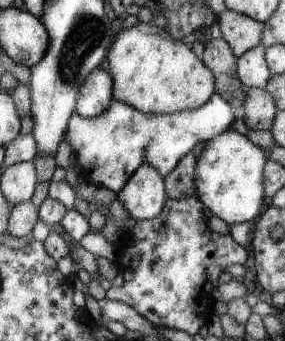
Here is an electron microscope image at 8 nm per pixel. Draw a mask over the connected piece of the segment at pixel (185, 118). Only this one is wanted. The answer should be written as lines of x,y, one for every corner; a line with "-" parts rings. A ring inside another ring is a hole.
217,91
200,108
171,114
144,113
124,102
112,100
109,108
99,116
83,118
80,114
72,115
65,140
75,152
82,179
118,193
144,164
157,169
165,177
198,142
207,142
229,130
235,117
240,115
243,115
242,110
233,108

